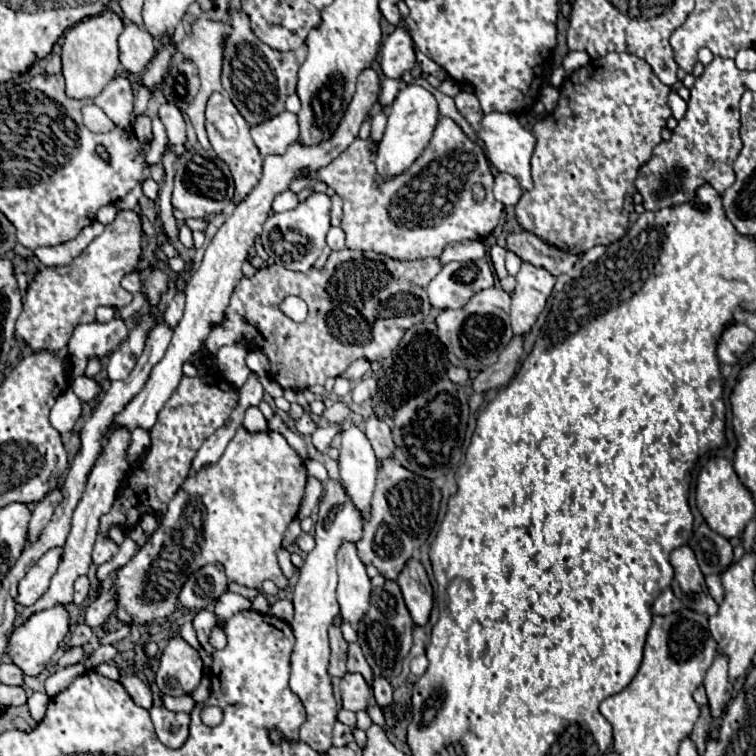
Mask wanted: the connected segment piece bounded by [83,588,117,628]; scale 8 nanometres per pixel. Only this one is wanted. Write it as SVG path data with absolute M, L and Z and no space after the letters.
M111 588L109 592L101 592L99 598L85 608L85 616L83 616L85 624L87 624L89 628L99 628L99 626L109 618L109 614L113 612L115 602L117 602L117 600L115 600L115 596L113 596L113 588Z

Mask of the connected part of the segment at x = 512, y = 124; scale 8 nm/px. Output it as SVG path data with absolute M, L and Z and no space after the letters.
M501 112L485 114L481 120L481 130L477 132L477 136L485 142L487 158L499 172L507 172L507 174L515 176L523 190L529 190L533 186L529 160L531 160L531 154L535 150L535 136L517 122L515 114L501 114Z

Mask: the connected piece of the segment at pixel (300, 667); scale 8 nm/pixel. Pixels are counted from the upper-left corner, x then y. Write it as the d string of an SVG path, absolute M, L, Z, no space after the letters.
M327 480L325 492L319 502L319 520L315 524L315 548L307 554L301 568L299 580L295 584L293 606L295 618L291 622L295 634L295 648L291 654L291 690L301 698L307 720L301 726L299 738L307 742L317 752L327 752L331 748L331 730L335 726L337 704L333 698L331 678L327 674L329 664L329 640L327 628L333 624L333 618L339 614L339 604L335 598L337 588L337 550L343 542L357 544L363 536L363 512L351 502L343 484L339 480Z

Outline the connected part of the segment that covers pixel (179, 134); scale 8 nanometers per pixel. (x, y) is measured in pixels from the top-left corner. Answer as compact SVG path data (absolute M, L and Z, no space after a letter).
M163 104L159 106L159 120L165 124L169 144L183 144L185 142L185 120L177 106Z

